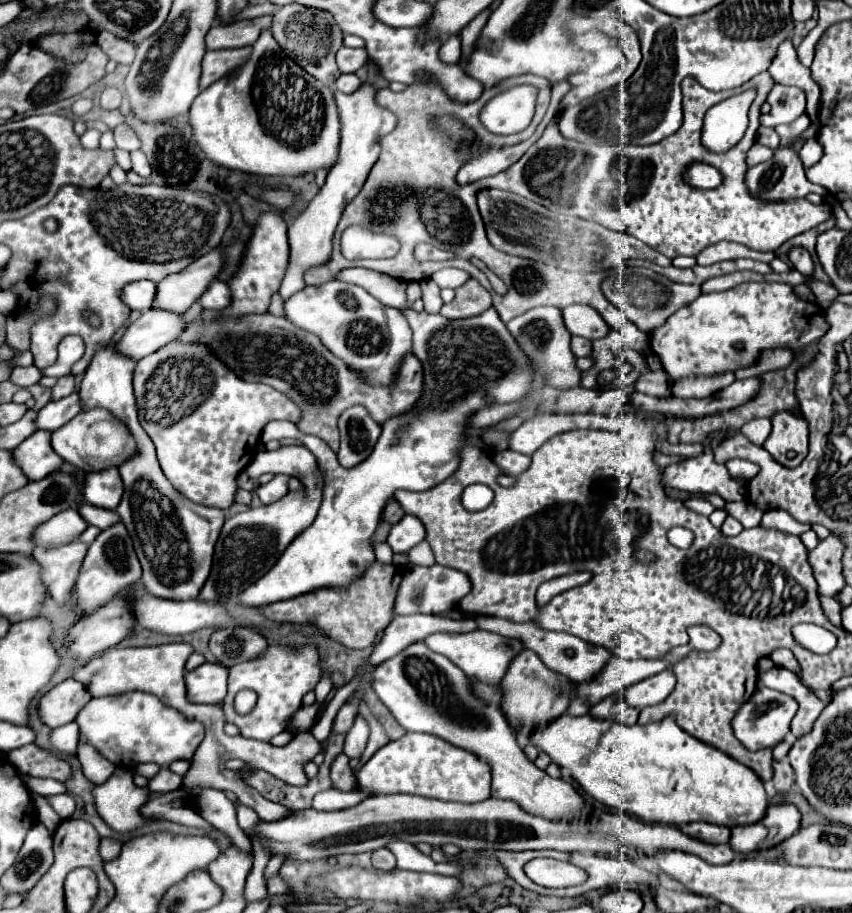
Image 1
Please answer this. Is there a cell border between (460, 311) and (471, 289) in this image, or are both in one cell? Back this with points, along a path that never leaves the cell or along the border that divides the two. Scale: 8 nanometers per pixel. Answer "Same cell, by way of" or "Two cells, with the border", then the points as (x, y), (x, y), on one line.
Same cell, by way of (462, 307)

